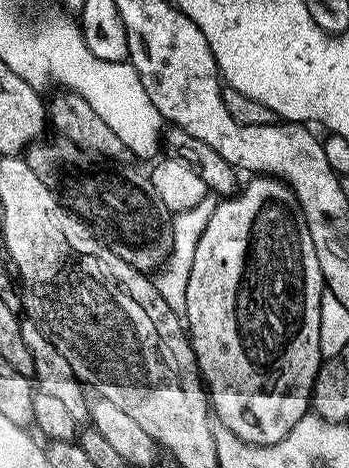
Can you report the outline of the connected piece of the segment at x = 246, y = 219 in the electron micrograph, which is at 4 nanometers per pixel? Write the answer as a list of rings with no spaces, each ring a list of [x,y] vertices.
[[[254,175],[249,180],[250,182],[247,185],[245,182],[237,193],[219,200],[216,211],[212,211],[212,219],[208,219],[208,227],[204,227],[204,235],[200,235],[196,255],[192,259],[192,275],[188,275],[184,325],[188,330],[198,371],[209,394],[209,403],[217,424],[232,431],[232,435],[236,435],[242,441],[253,445],[275,445],[288,435],[288,431],[292,431],[292,427],[296,427],[296,423],[300,423],[300,419],[306,416],[312,405],[314,380],[318,374],[318,366],[324,360],[320,351],[320,303],[324,282],[320,271],[320,259],[316,259],[316,247],[312,247],[312,235],[308,231],[304,211],[290,186],[279,181],[277,177],[265,175]]]

